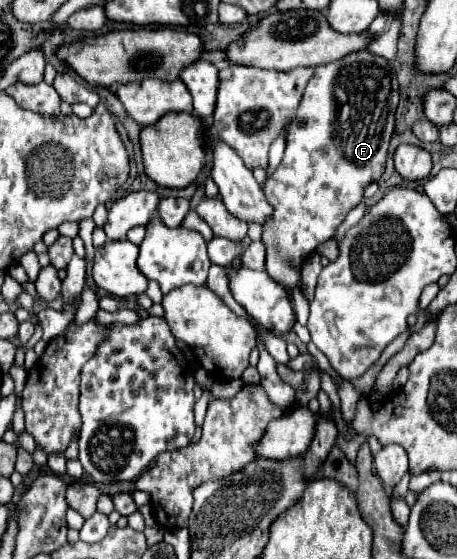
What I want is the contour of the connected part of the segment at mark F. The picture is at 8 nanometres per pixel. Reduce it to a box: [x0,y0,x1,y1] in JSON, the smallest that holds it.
[262,51,398,287]

